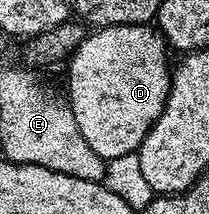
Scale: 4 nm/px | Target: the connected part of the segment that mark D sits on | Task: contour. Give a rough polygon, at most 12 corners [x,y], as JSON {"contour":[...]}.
{"contour":[[158,28],[88,32],[66,96],[85,143],[129,156],[171,90]]}

